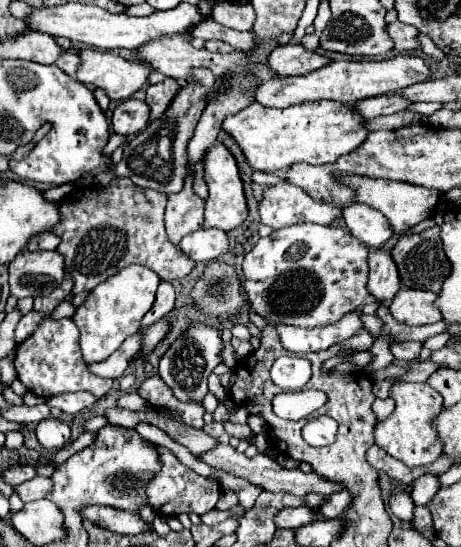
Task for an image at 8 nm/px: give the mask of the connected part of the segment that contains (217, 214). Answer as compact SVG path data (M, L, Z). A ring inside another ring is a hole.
M217 141L217 145L213 145L213 149L209 149L209 153L205 153L203 169L205 169L205 183L209 187L209 197L205 201L203 229L217 227L223 231L231 231L231 229L239 227L247 219L247 199L245 199L243 179L241 179L235 157L221 141Z

